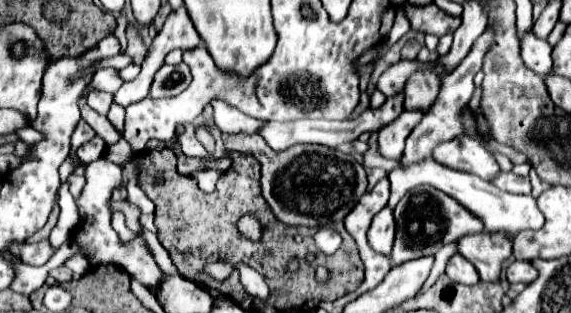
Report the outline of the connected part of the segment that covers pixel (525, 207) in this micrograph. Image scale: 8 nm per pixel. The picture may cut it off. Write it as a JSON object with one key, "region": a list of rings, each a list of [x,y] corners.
{"region":[[[428,158],[424,162],[418,162],[416,166],[396,166],[394,172],[390,172],[390,200],[388,208],[394,208],[400,198],[412,190],[412,186],[418,184],[430,184],[436,190],[442,190],[444,194],[452,196],[456,202],[460,202],[466,210],[470,210],[476,218],[482,220],[484,230],[488,232],[510,232],[518,234],[522,230],[540,230],[544,226],[544,214],[538,210],[536,200],[532,196],[518,196],[504,190],[498,190],[492,182],[484,182],[482,178],[476,178],[474,174],[464,174],[458,170],[448,170],[446,166],[440,166],[436,160]]]}

